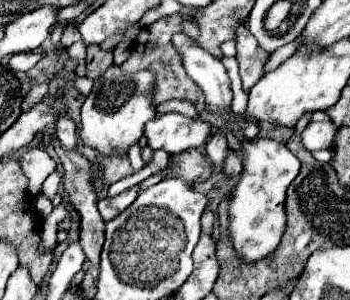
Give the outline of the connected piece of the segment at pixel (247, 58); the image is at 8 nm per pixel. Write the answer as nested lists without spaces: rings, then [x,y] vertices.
[[[246,24],[236,26],[236,60],[240,64],[240,78],[244,92],[250,92],[250,88],[264,76],[264,66],[270,58],[266,50],[262,50],[256,42],[256,38],[250,34]]]

